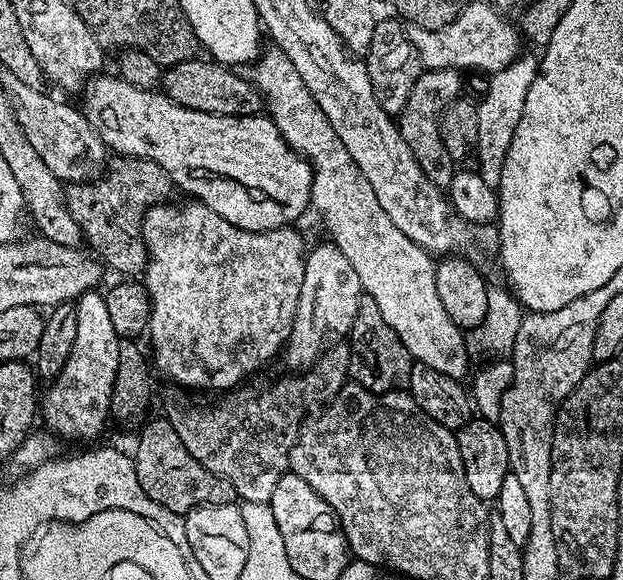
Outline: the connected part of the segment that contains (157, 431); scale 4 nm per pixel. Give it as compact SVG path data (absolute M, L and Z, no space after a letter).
M166 418L152 420L140 432L134 451L138 482L146 494L168 510L187 514L193 508L201 508L203 504L231 504L237 499L234 486L222 478L215 476L186 446L182 446L182 438L178 438L178 430Z

